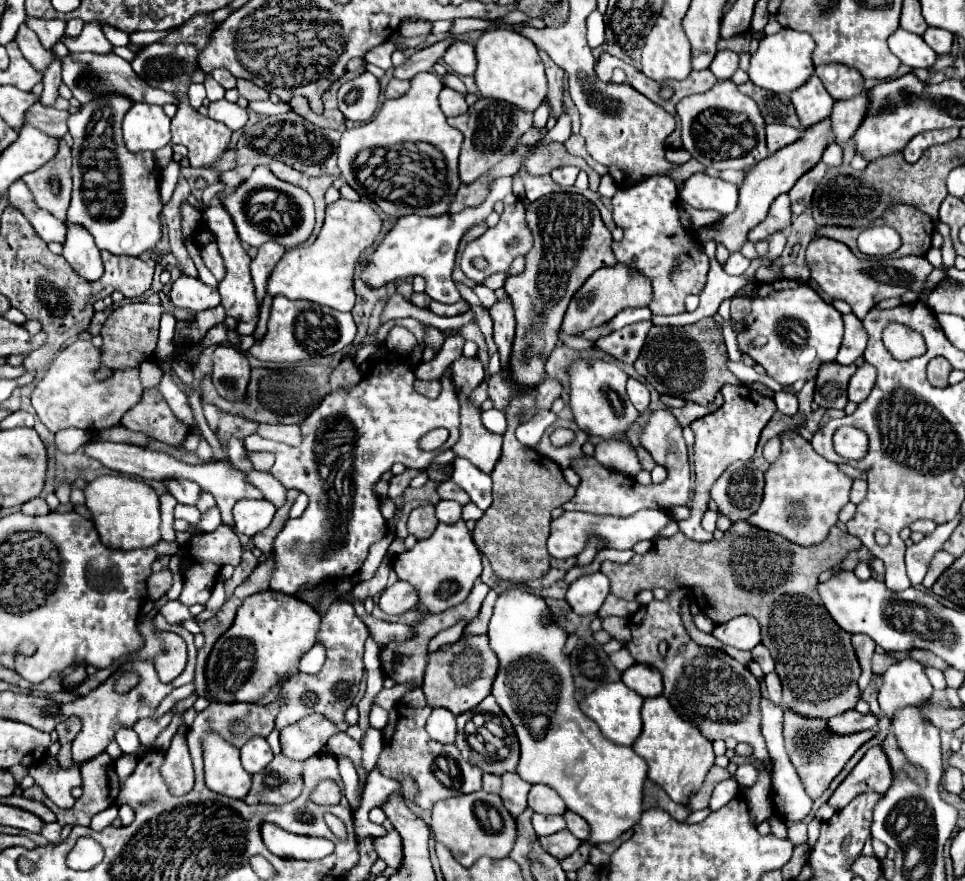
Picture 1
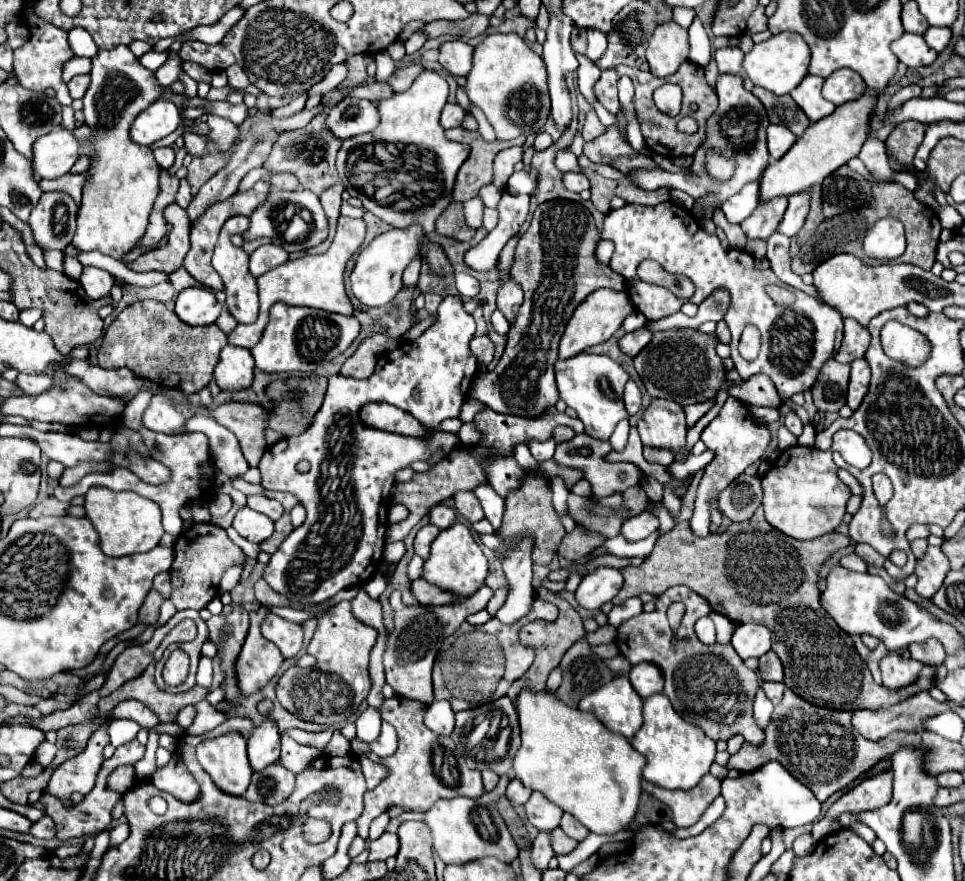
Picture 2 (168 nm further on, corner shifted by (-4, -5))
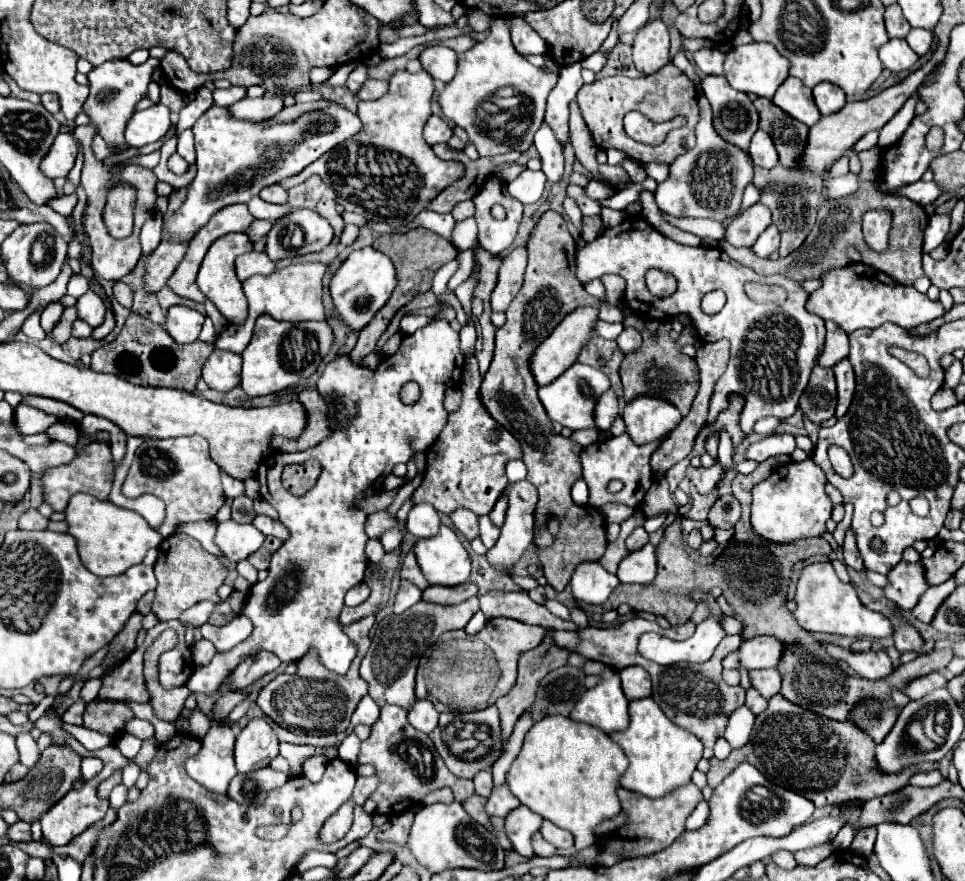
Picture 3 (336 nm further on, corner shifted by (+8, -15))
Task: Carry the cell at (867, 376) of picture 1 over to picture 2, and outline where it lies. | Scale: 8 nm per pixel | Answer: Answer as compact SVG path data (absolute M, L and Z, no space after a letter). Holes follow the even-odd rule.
M864 359L852 361L852 373L850 373L850 389L848 389L848 407L858 409L864 395L868 393L870 385L870 365Z

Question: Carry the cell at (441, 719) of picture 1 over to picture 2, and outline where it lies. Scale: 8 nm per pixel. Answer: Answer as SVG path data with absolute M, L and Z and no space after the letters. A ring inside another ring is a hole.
M434 701L432 705L428 705L424 723L436 735L450 737L454 731L454 711L452 711L450 703L448 701Z

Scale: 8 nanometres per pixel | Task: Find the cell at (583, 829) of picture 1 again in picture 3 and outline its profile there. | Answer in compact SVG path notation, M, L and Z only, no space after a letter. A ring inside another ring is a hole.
M544 821L544 823L542 823L540 833L542 833L542 837L544 837L548 843L552 843L556 849L572 849L572 847L574 847L574 837L572 837L572 833L566 831L566 829L556 827L556 825L550 823L550 821Z

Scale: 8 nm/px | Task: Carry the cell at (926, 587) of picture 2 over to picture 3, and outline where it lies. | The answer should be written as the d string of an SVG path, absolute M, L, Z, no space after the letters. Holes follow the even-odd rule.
M900 561L886 577L888 583L884 587L884 595L904 611L910 611L928 589L922 563Z

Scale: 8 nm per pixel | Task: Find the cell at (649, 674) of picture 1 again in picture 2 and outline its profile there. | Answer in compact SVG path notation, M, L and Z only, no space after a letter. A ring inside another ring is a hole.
M652 663L634 665L628 679L642 699L646 699L654 693L662 693L662 689L664 689L664 677L662 677L660 669Z

